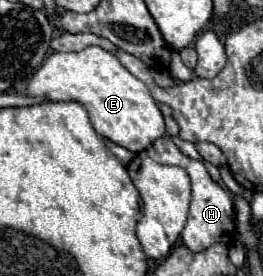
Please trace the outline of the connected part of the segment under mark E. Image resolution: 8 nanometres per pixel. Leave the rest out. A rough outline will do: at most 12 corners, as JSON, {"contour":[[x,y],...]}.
{"contour":[[100,47],[52,53],[26,93],[84,105],[132,153],[166,133],[148,87]]}

